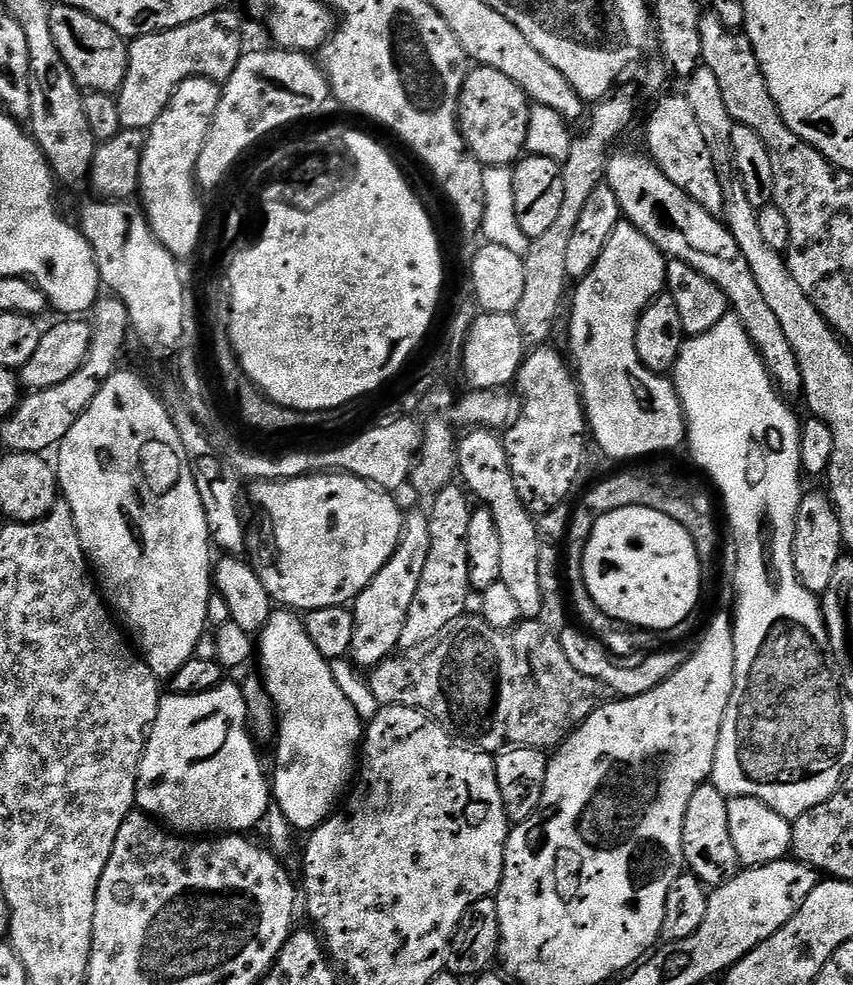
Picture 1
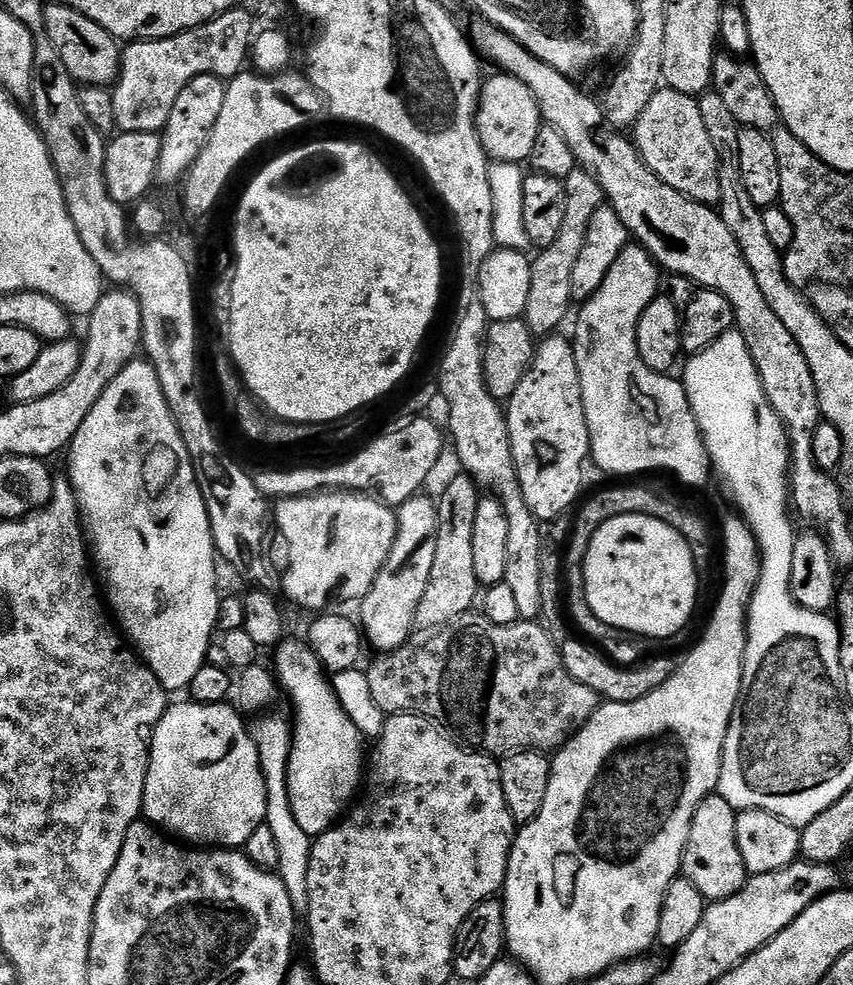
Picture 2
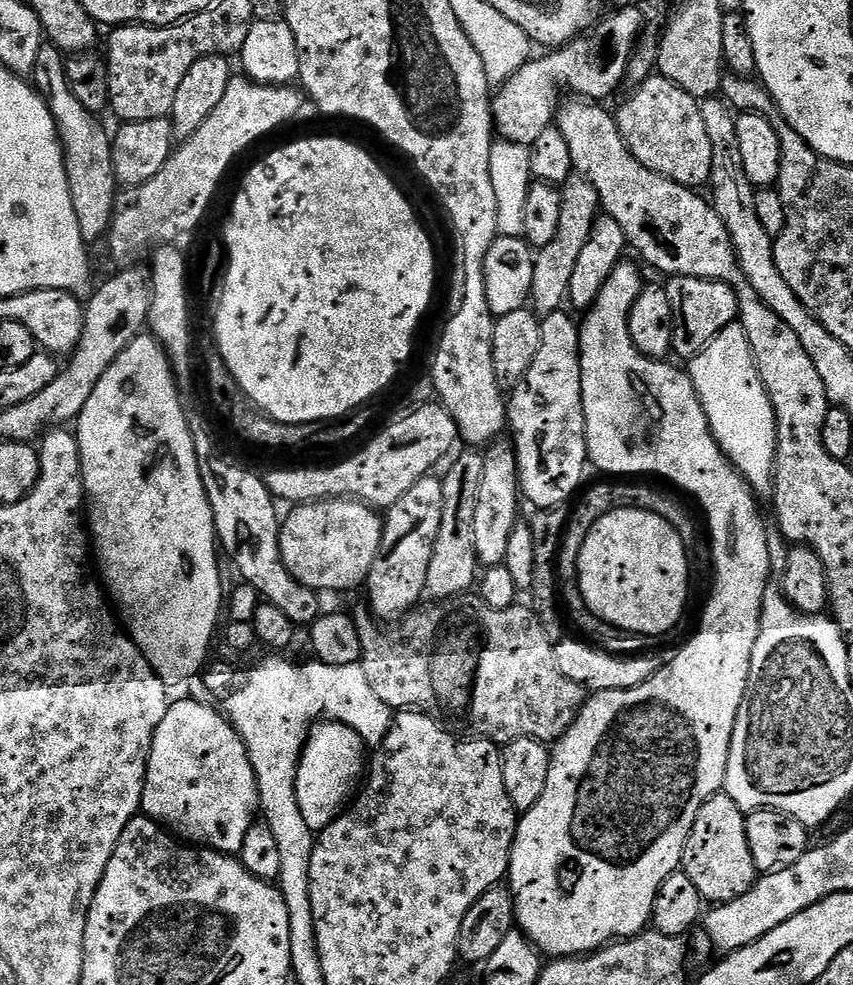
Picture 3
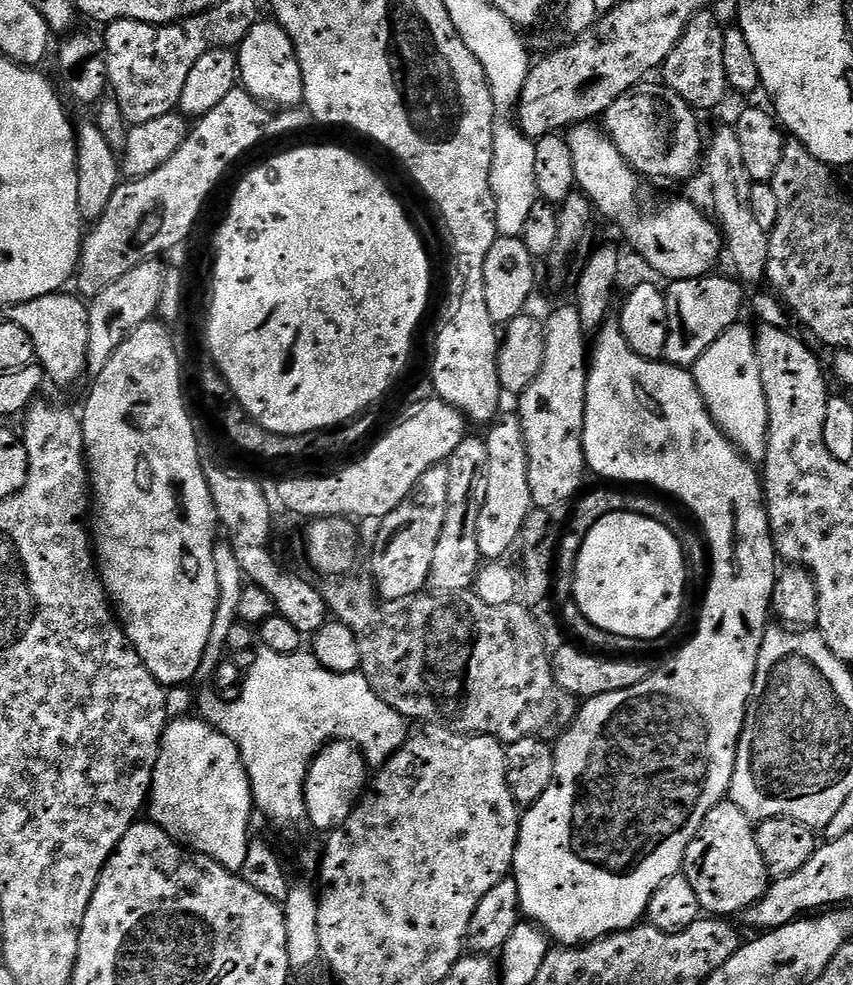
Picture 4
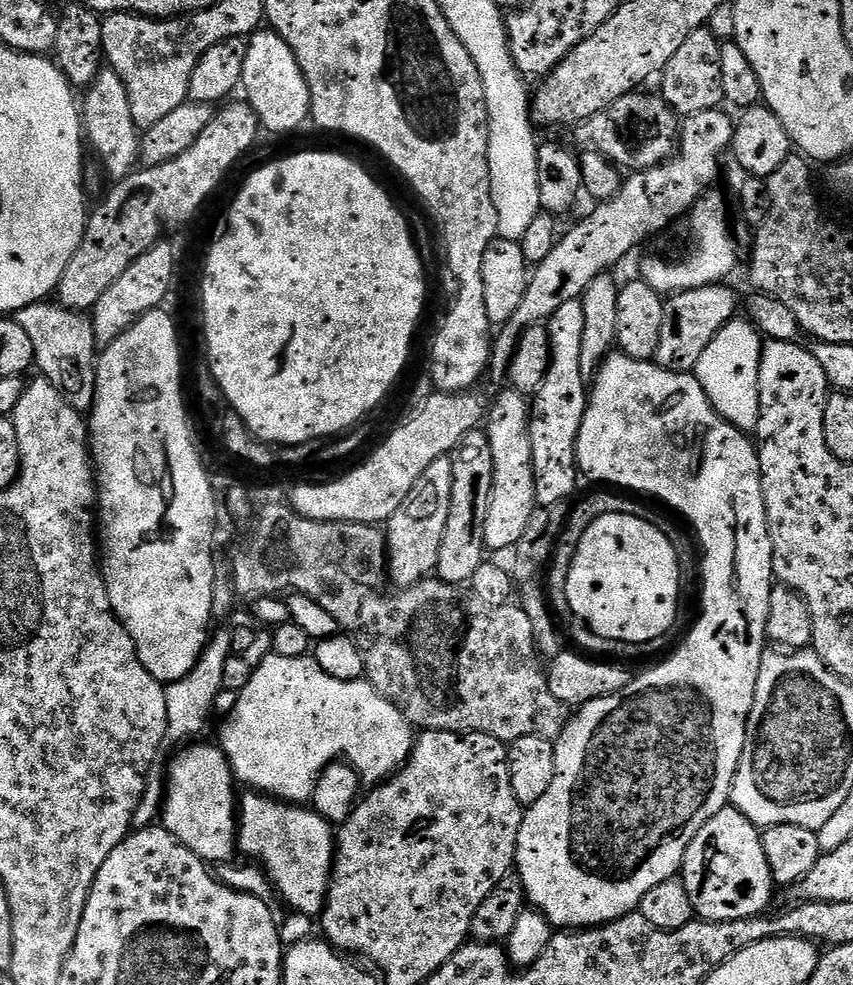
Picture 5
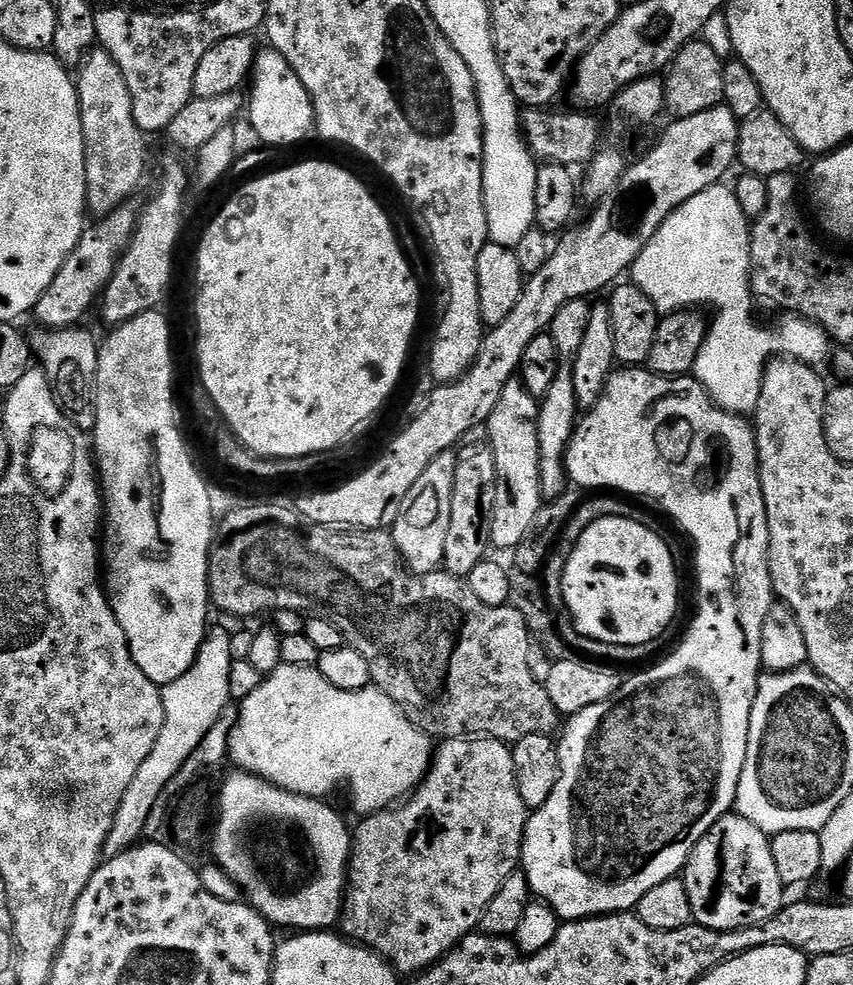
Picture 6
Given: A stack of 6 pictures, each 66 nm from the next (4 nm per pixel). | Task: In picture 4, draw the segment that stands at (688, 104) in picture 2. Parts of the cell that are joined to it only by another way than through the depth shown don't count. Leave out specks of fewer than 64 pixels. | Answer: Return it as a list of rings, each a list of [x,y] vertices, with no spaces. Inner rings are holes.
[[[641,83],[639,86],[630,89],[622,94],[614,106],[610,106],[604,111],[602,117],[602,128],[612,140],[622,158],[640,173],[641,177],[665,176],[668,180],[684,180],[687,176],[692,176],[696,172],[696,163],[701,163],[702,153],[706,144],[700,141],[700,124],[696,121],[697,113],[678,94],[674,94],[668,88],[659,83]]]

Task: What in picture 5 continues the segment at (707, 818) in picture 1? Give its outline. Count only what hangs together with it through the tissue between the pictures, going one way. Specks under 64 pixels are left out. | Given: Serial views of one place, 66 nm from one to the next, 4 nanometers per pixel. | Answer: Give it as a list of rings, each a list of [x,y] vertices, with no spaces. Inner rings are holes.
[[[731,806],[718,810],[714,818],[694,834],[694,842],[684,855],[682,879],[686,886],[686,894],[690,894],[690,906],[699,919],[718,922],[734,922],[735,920],[749,920],[755,916],[765,915],[769,911],[768,903],[772,900],[774,885],[770,874],[770,862],[766,862],[766,850],[762,850],[760,837],[761,829]]]

